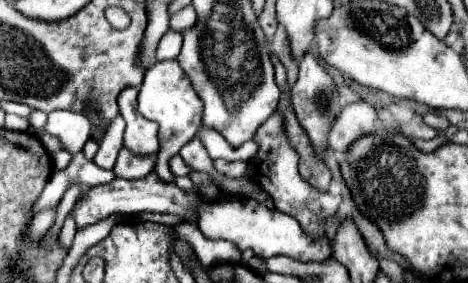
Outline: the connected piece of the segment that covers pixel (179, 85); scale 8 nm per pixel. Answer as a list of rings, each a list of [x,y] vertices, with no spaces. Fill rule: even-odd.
[[[160,61],[154,63],[144,77],[144,83],[138,93],[138,111],[142,117],[156,121],[160,125],[158,141],[160,141],[160,159],[156,159],[154,173],[160,175],[166,183],[174,183],[174,175],[168,167],[168,159],[178,155],[180,147],[186,145],[202,127],[202,101],[190,85],[190,79],[184,75],[184,69],[178,61]]]

